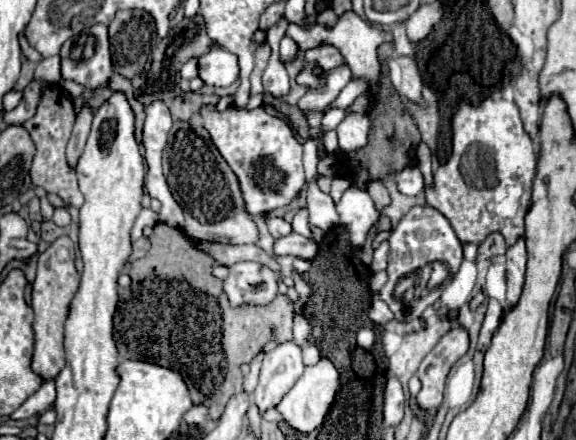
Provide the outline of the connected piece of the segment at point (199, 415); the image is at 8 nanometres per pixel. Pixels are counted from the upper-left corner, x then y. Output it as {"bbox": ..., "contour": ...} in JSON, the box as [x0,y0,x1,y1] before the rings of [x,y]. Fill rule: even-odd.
{"bbox":[185,406,207,424],"contour":[[[193,406],[187,414],[185,414],[185,422],[187,424],[203,424],[207,420],[207,408],[205,406]]]}

